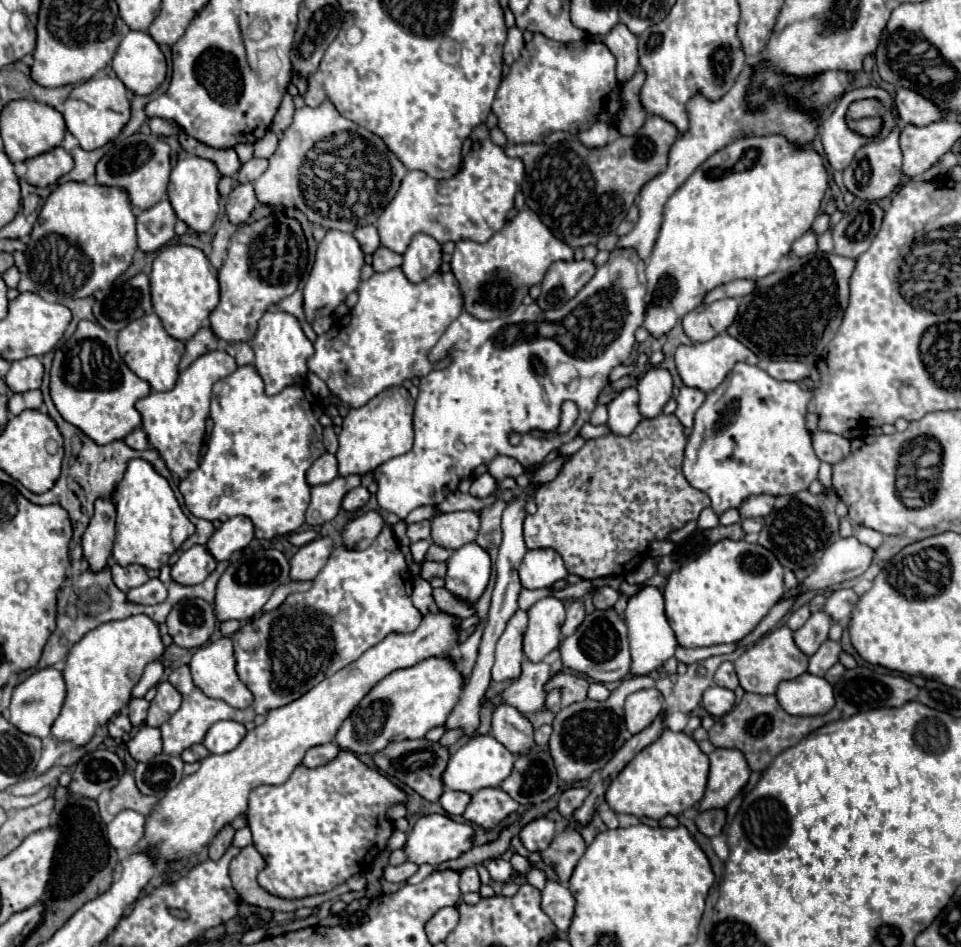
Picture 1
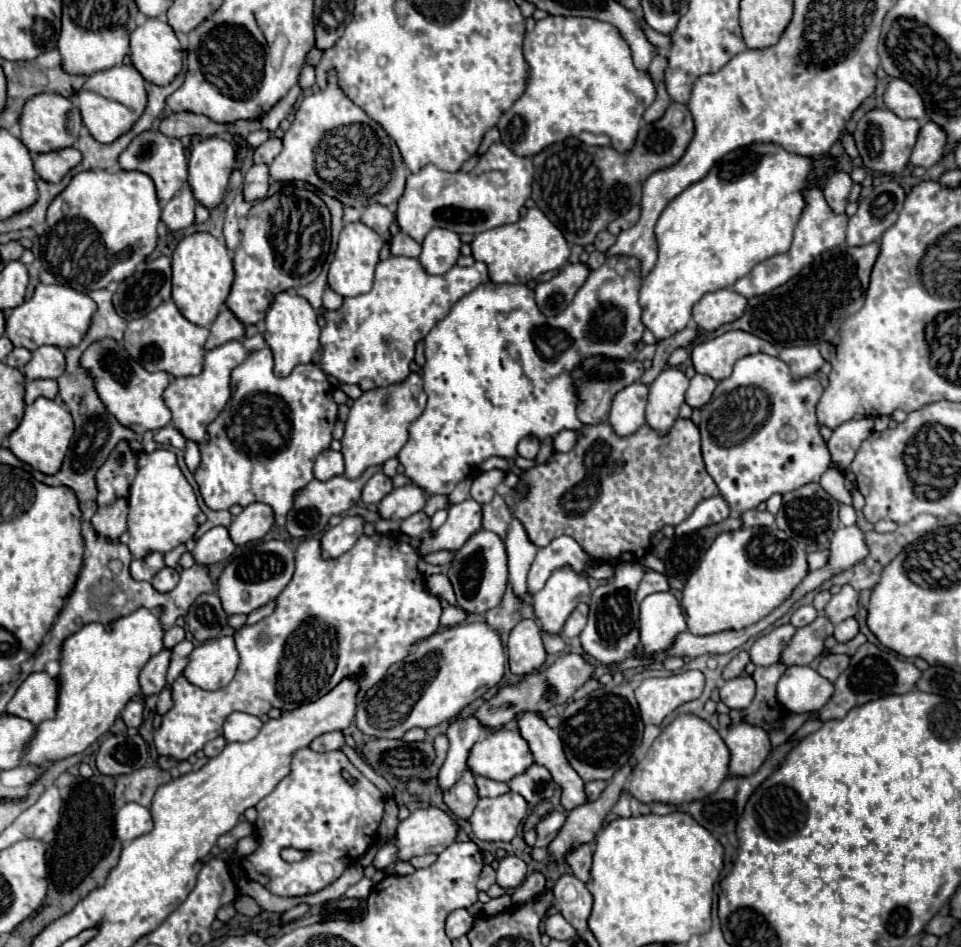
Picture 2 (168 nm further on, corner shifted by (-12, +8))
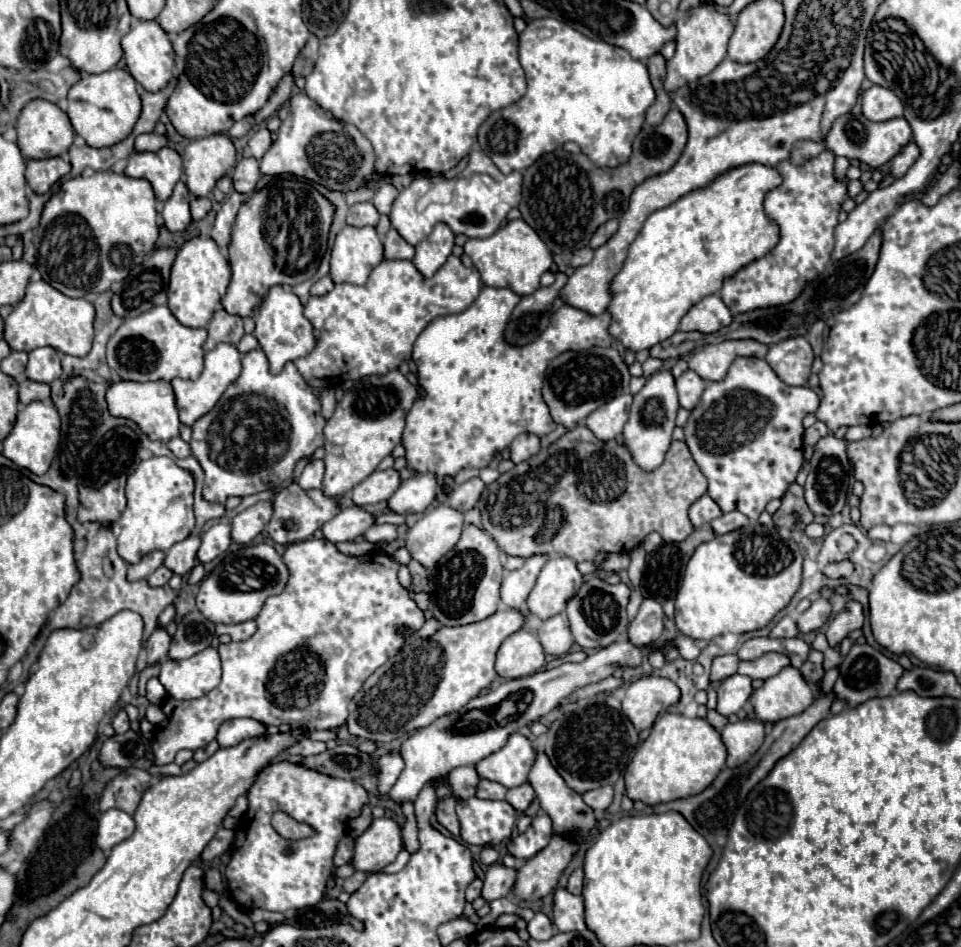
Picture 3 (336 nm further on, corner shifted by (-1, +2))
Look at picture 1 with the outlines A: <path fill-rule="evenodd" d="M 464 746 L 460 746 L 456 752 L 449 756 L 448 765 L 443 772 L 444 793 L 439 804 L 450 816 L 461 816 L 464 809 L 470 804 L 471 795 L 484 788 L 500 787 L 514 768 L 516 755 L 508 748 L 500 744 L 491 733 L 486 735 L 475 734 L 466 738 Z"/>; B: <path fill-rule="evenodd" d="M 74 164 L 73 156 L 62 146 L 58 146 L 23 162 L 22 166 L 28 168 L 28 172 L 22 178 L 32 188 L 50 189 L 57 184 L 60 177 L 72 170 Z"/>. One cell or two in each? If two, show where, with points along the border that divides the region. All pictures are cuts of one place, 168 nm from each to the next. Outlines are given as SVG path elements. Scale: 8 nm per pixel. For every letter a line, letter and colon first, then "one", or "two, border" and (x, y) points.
A: two, border (445, 788), (450, 787), (467, 791), (471, 794)
B: one

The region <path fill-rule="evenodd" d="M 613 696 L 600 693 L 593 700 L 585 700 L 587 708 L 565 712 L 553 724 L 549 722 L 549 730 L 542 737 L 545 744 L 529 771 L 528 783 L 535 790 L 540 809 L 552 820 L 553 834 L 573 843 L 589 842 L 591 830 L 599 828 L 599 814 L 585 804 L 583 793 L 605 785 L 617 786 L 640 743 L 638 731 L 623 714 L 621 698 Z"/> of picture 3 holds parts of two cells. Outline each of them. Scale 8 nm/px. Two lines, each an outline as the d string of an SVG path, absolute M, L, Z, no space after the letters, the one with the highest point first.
M600 693L593 700L585 700L587 708L565 712L559 720L547 724L549 730L542 737L545 744L540 749L574 793L583 795L601 786L617 786L640 743L638 731L623 714L621 698L613 696L613 693Z
M541 749L537 752L535 763L529 771L528 783L535 790L540 809L550 816L554 835L563 836L578 844L590 841L591 830L599 828L597 824L599 814L585 804L581 794L574 793L569 786L566 786L565 781L562 781L561 776L553 769L549 758Z

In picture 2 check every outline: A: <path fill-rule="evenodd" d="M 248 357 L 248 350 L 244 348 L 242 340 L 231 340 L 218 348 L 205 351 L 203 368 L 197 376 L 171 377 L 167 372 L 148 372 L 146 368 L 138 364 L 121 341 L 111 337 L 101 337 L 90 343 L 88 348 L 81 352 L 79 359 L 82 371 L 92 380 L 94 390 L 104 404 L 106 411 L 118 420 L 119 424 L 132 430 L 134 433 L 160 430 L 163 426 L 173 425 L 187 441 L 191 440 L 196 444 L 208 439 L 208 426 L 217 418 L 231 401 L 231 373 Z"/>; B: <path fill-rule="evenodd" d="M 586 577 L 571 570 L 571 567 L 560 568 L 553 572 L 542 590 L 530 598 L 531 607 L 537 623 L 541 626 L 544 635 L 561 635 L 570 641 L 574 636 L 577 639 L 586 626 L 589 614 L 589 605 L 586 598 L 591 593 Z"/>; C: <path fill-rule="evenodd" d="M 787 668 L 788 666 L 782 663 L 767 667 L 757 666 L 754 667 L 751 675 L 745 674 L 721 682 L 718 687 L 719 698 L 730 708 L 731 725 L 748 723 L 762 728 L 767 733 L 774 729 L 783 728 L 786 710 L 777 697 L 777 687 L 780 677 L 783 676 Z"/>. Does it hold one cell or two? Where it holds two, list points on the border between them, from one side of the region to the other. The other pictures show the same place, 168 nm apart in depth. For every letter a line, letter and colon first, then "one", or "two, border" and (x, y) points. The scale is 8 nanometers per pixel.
A: two, border (171, 377), (162, 393), (163, 401), (170, 413), (171, 424)
B: two, border (585, 599), (569, 614), (563, 624), (561, 634)
C: two, border (751, 674), (754, 683), (754, 694), (751, 701), (746, 707), (730, 709)

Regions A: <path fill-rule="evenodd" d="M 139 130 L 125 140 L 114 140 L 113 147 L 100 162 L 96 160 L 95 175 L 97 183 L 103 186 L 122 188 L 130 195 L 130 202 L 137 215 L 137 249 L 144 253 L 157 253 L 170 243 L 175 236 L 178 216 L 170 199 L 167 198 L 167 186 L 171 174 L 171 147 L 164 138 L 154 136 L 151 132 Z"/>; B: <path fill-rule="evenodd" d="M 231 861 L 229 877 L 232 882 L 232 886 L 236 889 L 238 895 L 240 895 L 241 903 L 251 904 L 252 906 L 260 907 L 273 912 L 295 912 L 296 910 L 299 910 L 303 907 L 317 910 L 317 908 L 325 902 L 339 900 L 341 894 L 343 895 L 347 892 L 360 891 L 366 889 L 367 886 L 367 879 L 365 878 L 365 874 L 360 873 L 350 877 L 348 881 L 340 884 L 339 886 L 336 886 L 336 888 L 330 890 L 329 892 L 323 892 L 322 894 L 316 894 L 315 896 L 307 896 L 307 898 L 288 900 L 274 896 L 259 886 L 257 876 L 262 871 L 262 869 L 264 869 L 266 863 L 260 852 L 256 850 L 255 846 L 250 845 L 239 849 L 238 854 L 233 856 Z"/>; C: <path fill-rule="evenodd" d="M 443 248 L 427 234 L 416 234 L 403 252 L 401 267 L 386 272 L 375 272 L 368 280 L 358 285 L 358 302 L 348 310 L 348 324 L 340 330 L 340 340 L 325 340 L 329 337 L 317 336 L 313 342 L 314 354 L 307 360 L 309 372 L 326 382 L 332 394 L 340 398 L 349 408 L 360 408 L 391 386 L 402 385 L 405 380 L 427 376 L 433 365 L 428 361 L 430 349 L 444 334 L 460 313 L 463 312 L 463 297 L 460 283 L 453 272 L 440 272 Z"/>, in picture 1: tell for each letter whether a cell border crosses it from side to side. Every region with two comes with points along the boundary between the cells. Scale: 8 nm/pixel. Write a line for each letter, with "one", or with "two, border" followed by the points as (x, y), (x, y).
A: two, border (166, 197), (164, 196), (155, 204), (138, 212)
B: one
C: two, border (401, 266), (405, 277), (414, 283), (438, 271)

